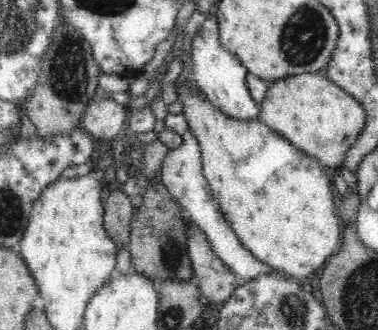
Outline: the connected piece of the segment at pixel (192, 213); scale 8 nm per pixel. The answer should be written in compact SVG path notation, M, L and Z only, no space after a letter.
M186 131L182 145L178 149L168 150L161 163L162 169L159 172L161 182L167 187L167 190L180 205L186 218L192 220L202 228L216 255L218 255L240 280L249 280L262 272L269 272L272 270L271 267L266 265L266 263L259 262L242 245L234 230L223 217L221 205L214 198L214 194L204 177L201 159L202 156L197 139L189 131Z

